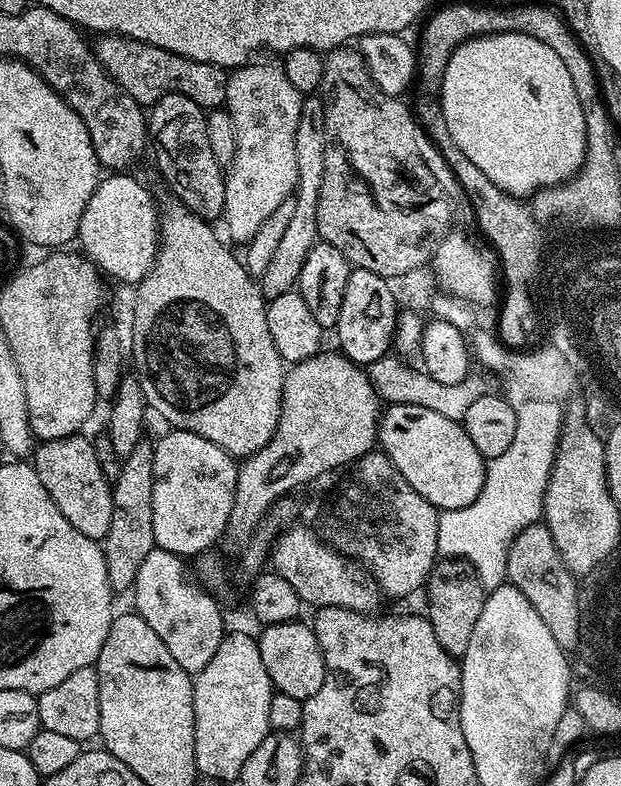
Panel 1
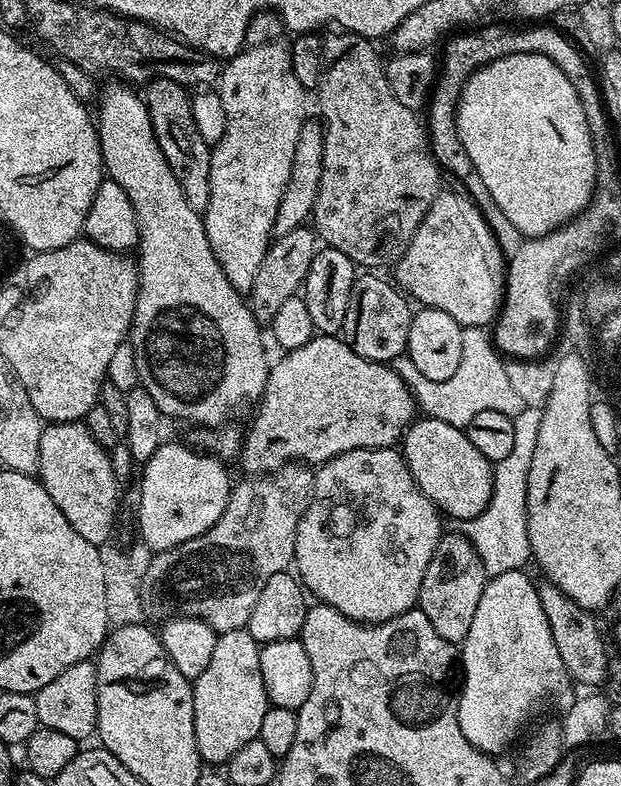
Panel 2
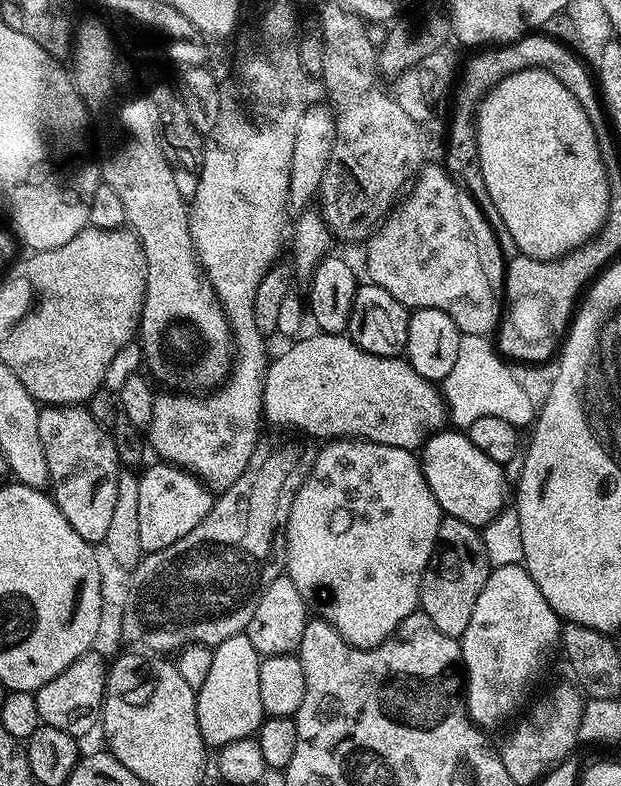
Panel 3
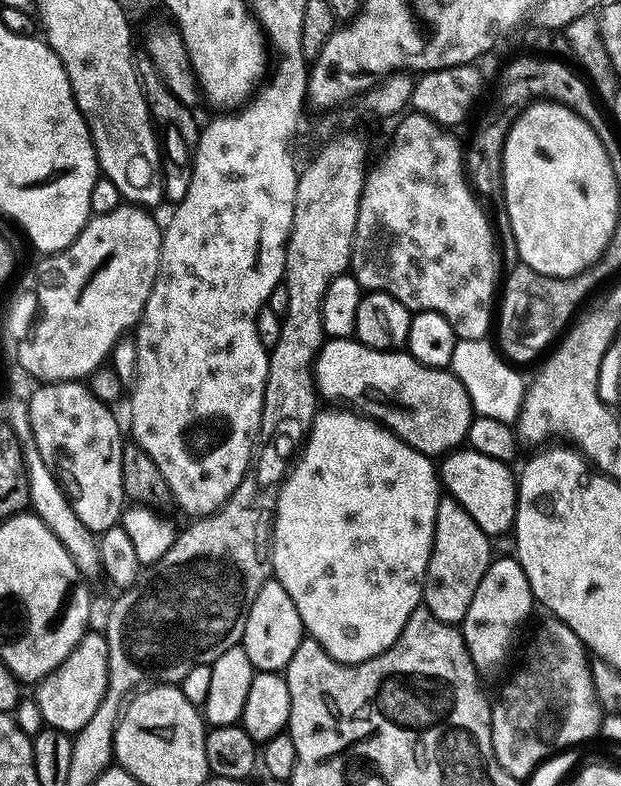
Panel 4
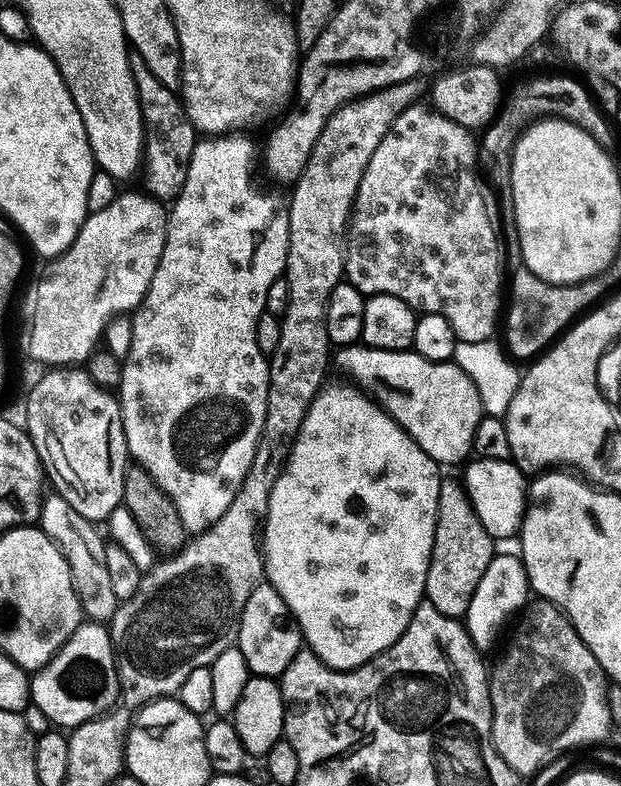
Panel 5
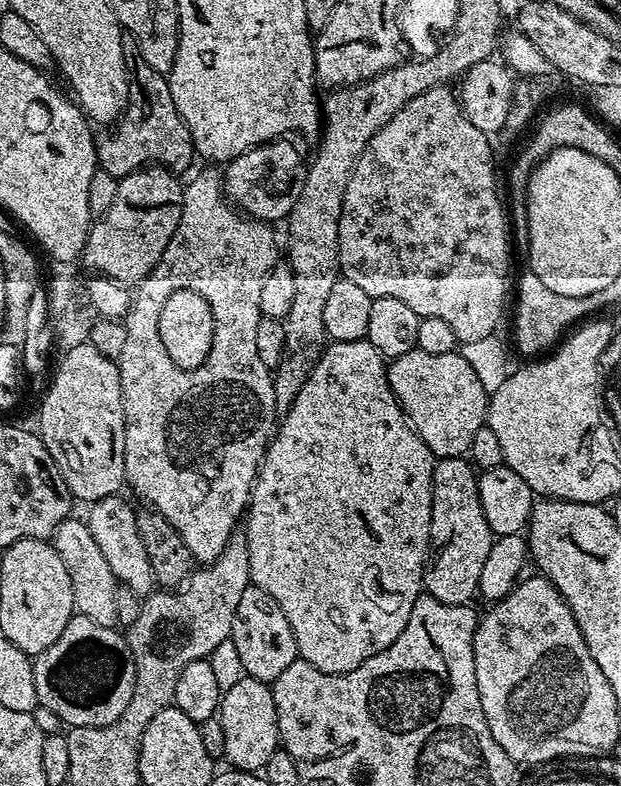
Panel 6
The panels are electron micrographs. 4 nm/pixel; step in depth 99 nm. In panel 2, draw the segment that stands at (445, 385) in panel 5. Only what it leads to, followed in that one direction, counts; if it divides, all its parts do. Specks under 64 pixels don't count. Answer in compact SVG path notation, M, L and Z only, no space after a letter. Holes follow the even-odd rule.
M313 335L306 346L298 346L293 352L284 352L281 360L271 365L266 378L264 395L258 401L260 413L252 420L252 429L246 432L242 440L242 447L238 457L238 463L245 468L248 474L271 474L277 472L284 464L293 462L303 462L309 466L319 466L326 463L330 458L334 458L343 452L358 450L359 448L390 448L401 443L402 437L408 430L408 425L418 416L418 405L416 399L412 397L412 391L402 382L402 378L396 372L395 367L379 360L367 360L358 355L353 350L352 345L336 336Z

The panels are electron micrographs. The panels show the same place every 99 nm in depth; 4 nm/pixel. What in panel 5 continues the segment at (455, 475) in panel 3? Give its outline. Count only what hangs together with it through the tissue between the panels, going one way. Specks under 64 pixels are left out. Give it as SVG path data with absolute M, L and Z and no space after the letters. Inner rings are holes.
M479 458L469 459L464 470L462 483L474 506L474 514L478 514L478 522L482 522L486 534L490 534L496 542L508 540L511 536L513 539L519 533L520 523L524 520L524 510L528 507L530 484L525 472L512 460Z

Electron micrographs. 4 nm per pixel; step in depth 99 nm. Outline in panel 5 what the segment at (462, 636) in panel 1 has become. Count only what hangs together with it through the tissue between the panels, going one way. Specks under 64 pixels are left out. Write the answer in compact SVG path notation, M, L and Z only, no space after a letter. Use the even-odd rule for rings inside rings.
M441 479L434 546L424 587L427 603L432 604L434 610L442 610L442 614L447 616L464 617L470 606L470 598L474 598L478 581L482 574L486 574L486 566L490 566L494 555L492 547L493 538L486 534L482 522L478 522L478 514L474 514L474 506L463 483L459 479Z

